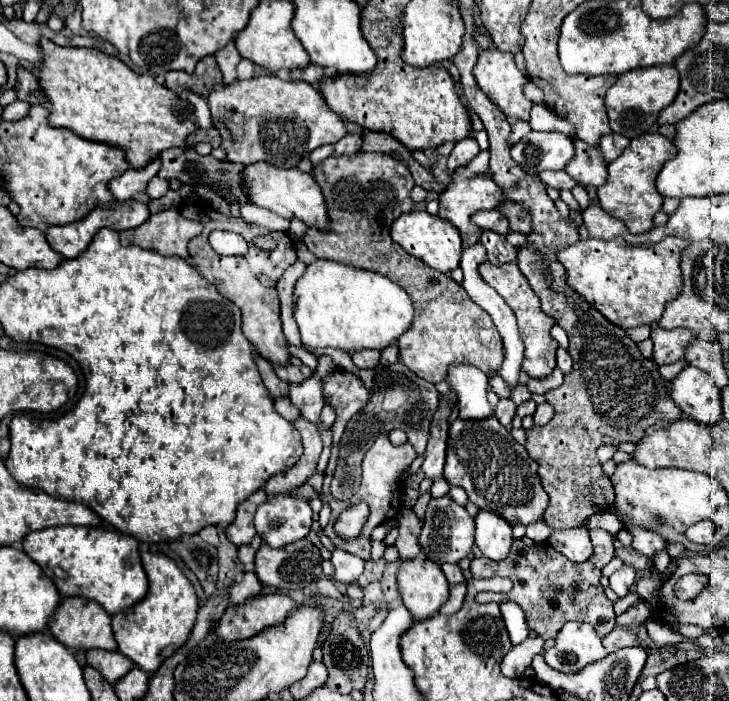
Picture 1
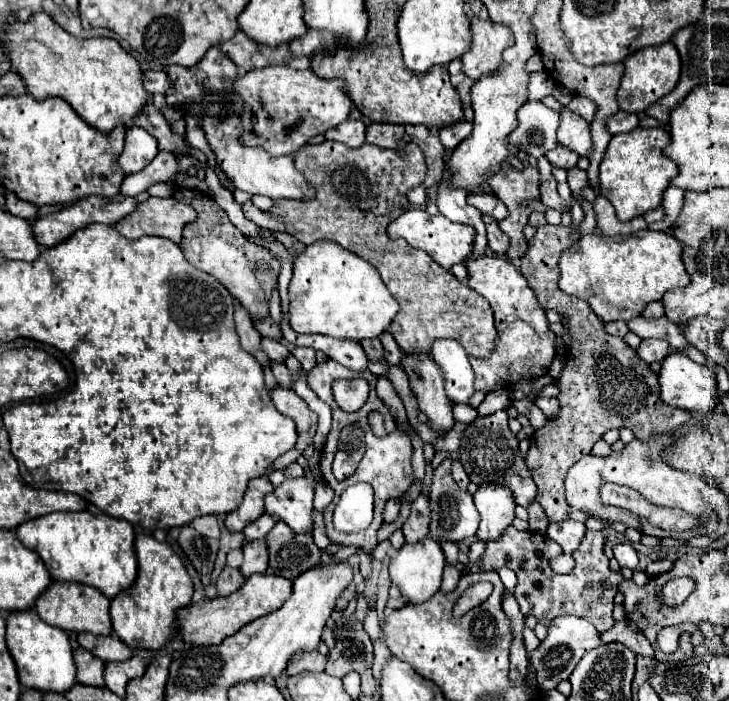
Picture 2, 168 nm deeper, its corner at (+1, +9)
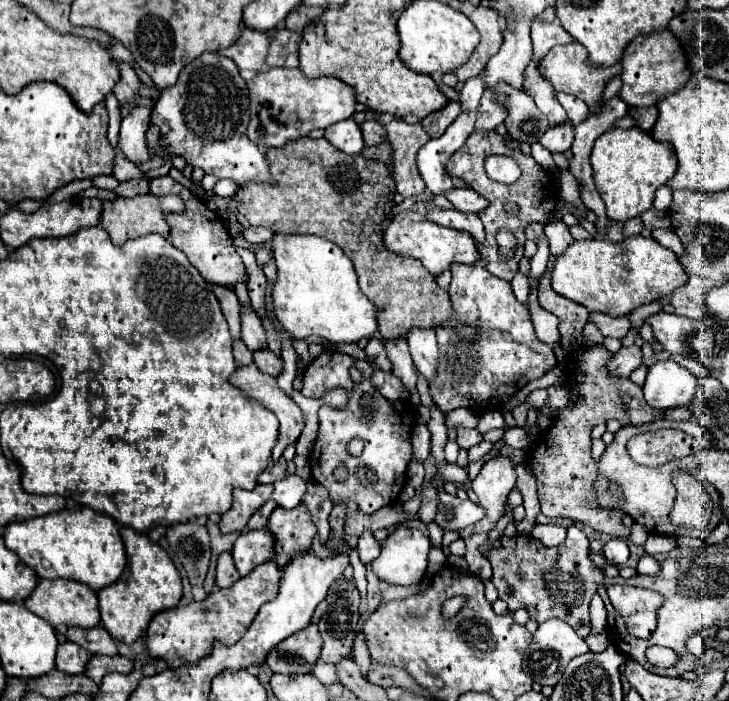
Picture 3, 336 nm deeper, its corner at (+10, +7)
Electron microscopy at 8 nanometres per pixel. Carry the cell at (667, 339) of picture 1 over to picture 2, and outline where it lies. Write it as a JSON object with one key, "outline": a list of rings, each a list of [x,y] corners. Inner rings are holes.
{"outline":[[[643,339],[641,345],[637,347],[637,355],[645,363],[663,361],[667,357],[667,353],[669,353],[669,345],[663,339]]]}

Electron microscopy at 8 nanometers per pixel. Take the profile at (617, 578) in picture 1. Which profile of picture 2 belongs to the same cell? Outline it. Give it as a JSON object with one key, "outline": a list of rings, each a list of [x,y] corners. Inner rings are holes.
{"outline":[[[621,543],[621,545],[615,545],[613,547],[613,553],[615,553],[615,559],[619,561],[621,567],[629,567],[629,569],[637,569],[637,551],[633,549],[631,543]]]}

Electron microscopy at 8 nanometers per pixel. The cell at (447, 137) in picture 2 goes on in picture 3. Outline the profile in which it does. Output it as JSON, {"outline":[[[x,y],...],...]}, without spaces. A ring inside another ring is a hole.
{"outline":[[[450,101],[444,109],[434,111],[434,113],[430,113],[428,117],[424,117],[424,119],[422,119],[422,127],[426,129],[426,133],[428,133],[430,137],[440,137],[440,135],[444,135],[444,131],[458,119],[460,113],[462,113],[460,103]]]}

